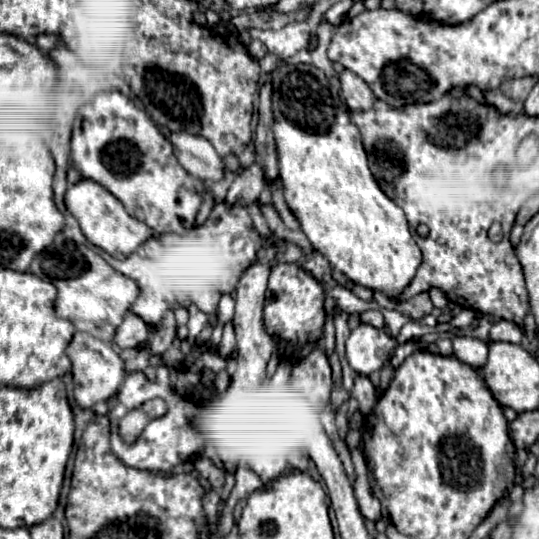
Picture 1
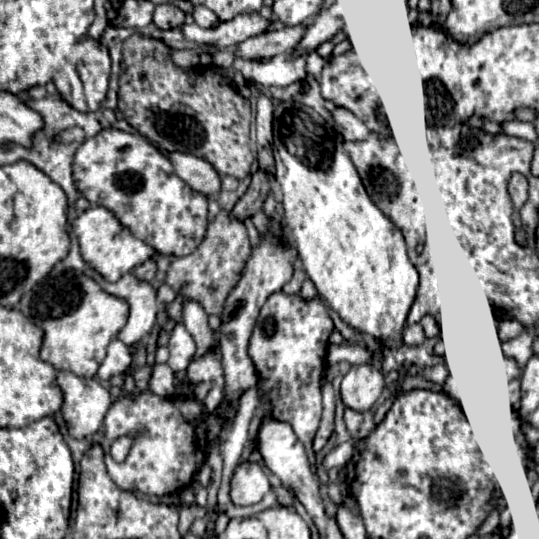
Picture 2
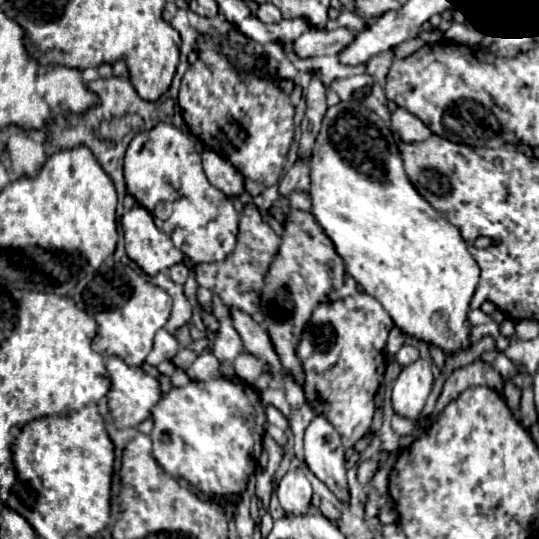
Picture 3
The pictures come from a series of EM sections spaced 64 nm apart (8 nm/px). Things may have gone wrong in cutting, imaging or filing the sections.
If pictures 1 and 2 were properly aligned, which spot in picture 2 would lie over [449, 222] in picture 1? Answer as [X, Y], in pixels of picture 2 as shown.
[470, 233]

